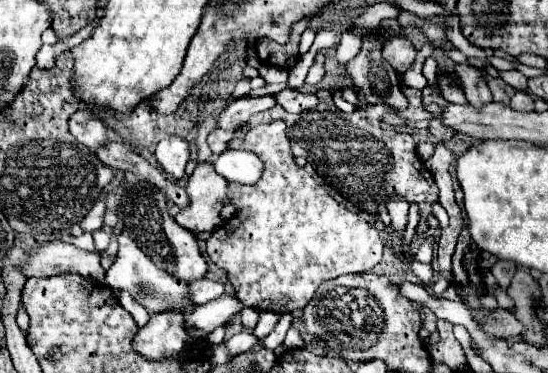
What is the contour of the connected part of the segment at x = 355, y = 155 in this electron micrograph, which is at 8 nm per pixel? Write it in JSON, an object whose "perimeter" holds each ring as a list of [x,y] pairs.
{"perimeter":[[[320,91],[318,97],[320,103],[316,109],[292,115],[280,105],[276,105],[268,111],[252,115],[248,125],[254,127],[260,123],[282,119],[288,127],[292,155],[306,157],[308,163],[316,169],[316,173],[322,175],[324,181],[332,189],[336,189],[344,199],[350,199],[358,209],[376,213],[376,205],[384,203],[390,193],[402,195],[408,203],[418,203],[420,207],[422,217],[416,231],[428,231],[426,219],[432,215],[432,203],[438,201],[438,187],[434,183],[432,173],[416,155],[416,143],[412,135],[382,129],[378,121],[378,111],[382,111],[382,107],[386,105],[364,105],[354,113],[342,117],[342,111],[336,109],[330,91]]]}

